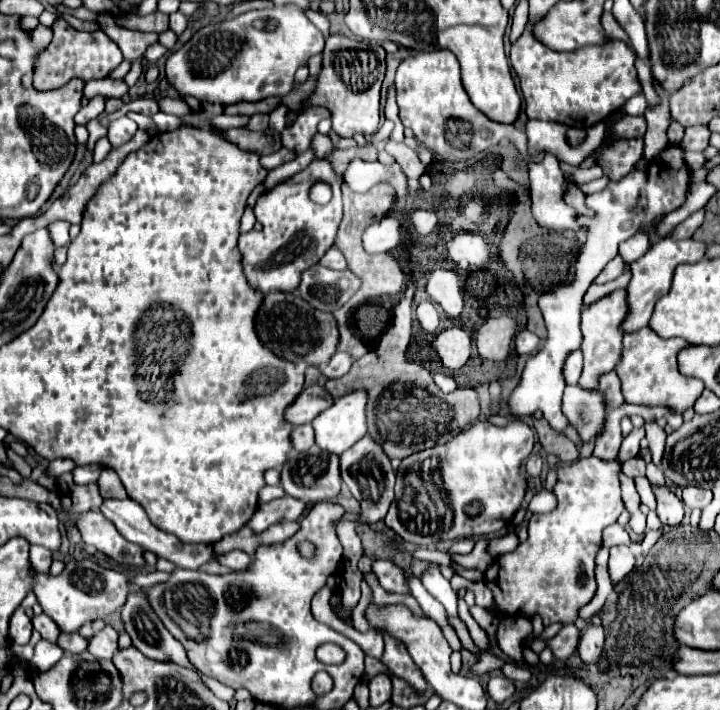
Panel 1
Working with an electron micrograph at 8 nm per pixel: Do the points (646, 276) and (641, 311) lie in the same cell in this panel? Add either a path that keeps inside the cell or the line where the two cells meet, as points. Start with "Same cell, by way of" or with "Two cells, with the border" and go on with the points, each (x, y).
Same cell, by way of (637, 293)

